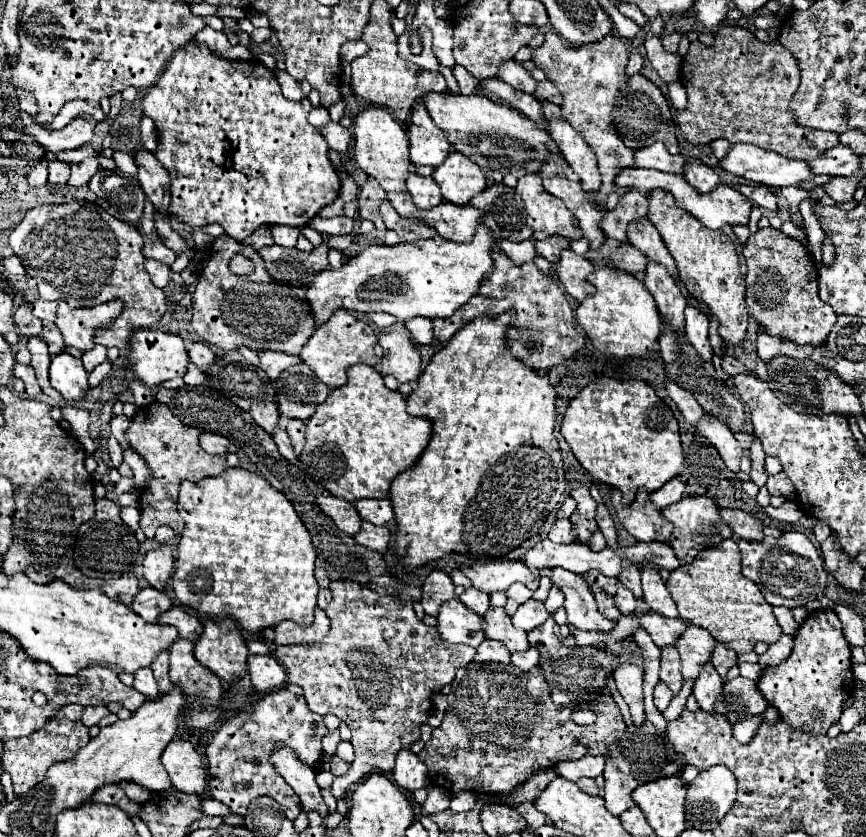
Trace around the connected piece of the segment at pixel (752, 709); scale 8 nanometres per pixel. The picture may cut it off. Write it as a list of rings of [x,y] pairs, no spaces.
[[[739,676],[731,682],[725,682],[723,694],[719,696],[715,712],[727,716],[727,720],[731,724],[735,724],[747,716],[760,715],[768,705],[768,702],[757,690],[757,684],[753,680]]]

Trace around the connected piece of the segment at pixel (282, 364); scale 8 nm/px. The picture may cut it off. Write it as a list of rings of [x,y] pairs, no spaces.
[[[263,350],[259,352],[261,358],[261,368],[267,372],[269,378],[277,378],[287,366],[295,366],[301,362],[299,356],[291,356],[285,352],[273,352],[273,350]]]

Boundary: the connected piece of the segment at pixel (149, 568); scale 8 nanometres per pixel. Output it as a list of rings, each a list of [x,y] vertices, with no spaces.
[[[161,546],[157,550],[147,552],[143,560],[143,576],[157,590],[165,590],[173,574],[173,568],[175,568],[175,556],[169,546]]]

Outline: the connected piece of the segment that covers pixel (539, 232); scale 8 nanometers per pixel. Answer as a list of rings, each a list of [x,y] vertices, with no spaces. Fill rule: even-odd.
[[[539,174],[521,176],[515,192],[523,198],[527,210],[527,224],[533,228],[533,238],[543,240],[553,234],[565,238],[581,238],[579,224],[567,206],[543,190]]]

